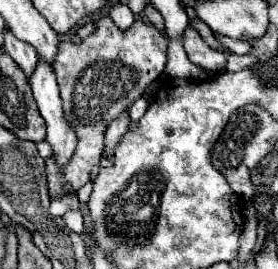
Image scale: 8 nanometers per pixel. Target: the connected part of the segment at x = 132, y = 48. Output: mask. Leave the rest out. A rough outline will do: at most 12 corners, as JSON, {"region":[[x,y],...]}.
{"region":[[95,21],[53,67],[77,147],[45,161],[49,197],[99,165],[103,133],[167,65],[167,35]]}

